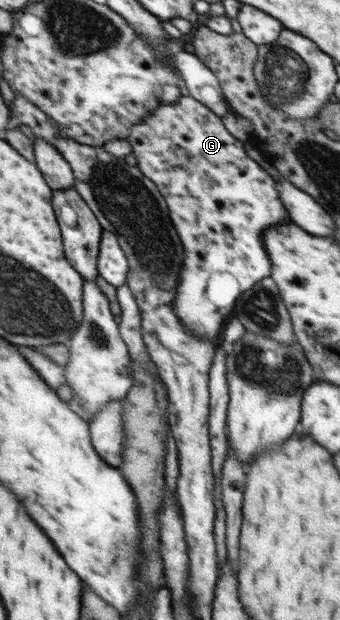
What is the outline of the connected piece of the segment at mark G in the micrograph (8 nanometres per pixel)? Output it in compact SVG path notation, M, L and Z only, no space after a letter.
M184 93L175 102L160 104L149 116L146 116L140 123L132 126L130 133L126 138L132 146L132 151L138 161L137 168L148 178L153 181L160 190L162 197L168 205L169 214L171 215L172 223L175 230L178 232L181 239L184 251L185 260L183 261L181 272L179 273L179 284L177 287L177 295L173 301L173 310L187 329L191 329L195 335L203 337L203 339L215 339L220 333L222 325L226 325L235 311L236 300L250 287L254 287L259 281L271 275L271 261L268 259L265 244L263 243L263 235L269 226L277 226L278 224L287 224L292 222L282 200L279 198L276 180L264 169L261 165L254 161L247 153L245 142L235 138L223 124L221 117L216 115L209 107L200 103L192 96Z

